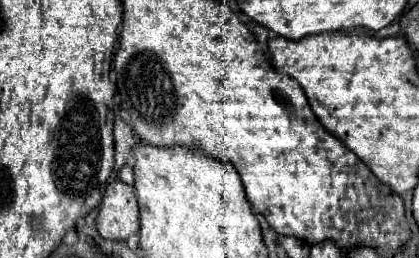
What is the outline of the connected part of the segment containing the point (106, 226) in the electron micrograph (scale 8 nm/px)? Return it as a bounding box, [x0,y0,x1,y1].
[97,179,139,241]

